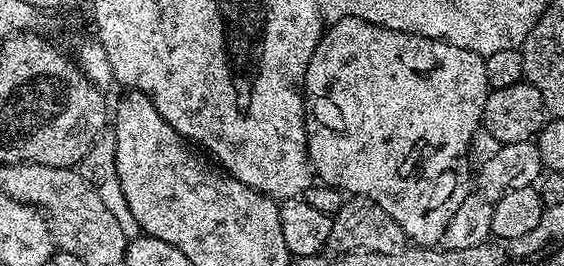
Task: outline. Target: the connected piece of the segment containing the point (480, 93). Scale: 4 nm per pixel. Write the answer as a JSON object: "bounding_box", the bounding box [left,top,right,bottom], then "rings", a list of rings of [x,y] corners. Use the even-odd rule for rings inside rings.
{"bounding_box":[303,17,491,246],"rings":[[[344,17],[332,22],[322,32],[319,43],[315,47],[315,55],[311,55],[311,63],[307,63],[303,92],[309,164],[313,167],[316,180],[327,185],[334,185],[346,195],[366,197],[379,203],[379,207],[383,207],[383,211],[387,211],[387,215],[391,215],[391,219],[395,219],[395,223],[403,227],[406,238],[412,244],[436,246],[440,242],[443,231],[447,231],[447,223],[451,223],[451,215],[461,206],[463,199],[471,191],[469,144],[472,143],[477,129],[479,133],[482,128],[483,107],[491,92],[487,83],[485,58],[475,51],[463,51],[463,47],[455,47],[451,43],[443,43],[430,37],[420,37],[414,33],[391,31],[387,27],[367,23],[358,17]]]}

